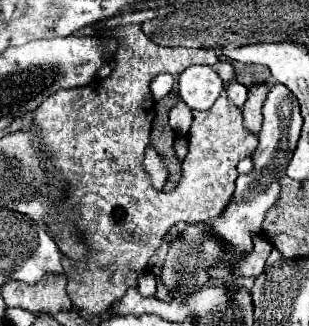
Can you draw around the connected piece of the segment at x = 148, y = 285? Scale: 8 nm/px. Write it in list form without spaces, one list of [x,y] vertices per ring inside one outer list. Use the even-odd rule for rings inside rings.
[[[142,273],[140,275],[140,279],[138,279],[138,291],[142,293],[142,295],[150,295],[150,297],[154,297],[154,291],[156,291],[156,279],[154,279],[154,275],[150,275],[150,273]]]

